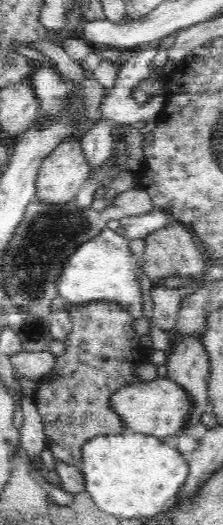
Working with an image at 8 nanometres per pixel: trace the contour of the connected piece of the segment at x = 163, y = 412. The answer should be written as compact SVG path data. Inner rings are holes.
M169 378L137 381L117 389L110 398L110 407L122 418L127 431L150 434L157 438L179 435L186 427L192 409L192 398L186 390Z

